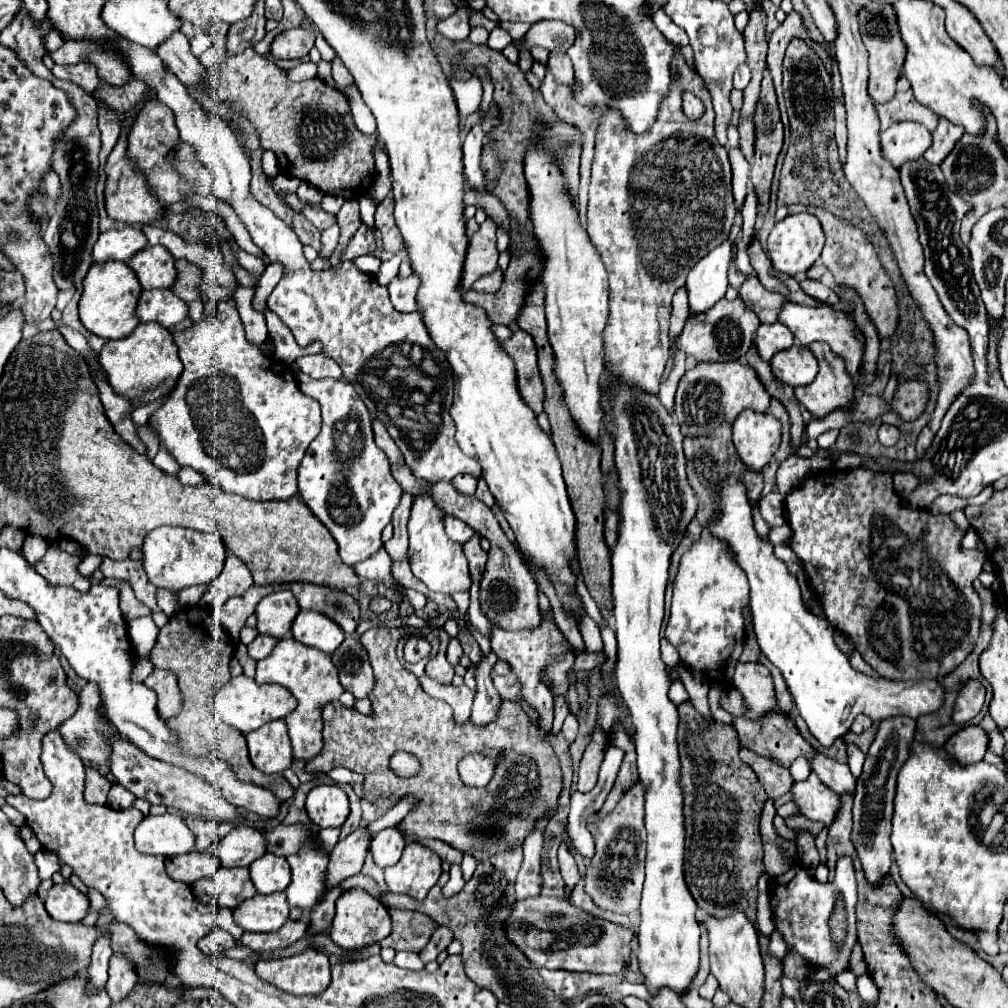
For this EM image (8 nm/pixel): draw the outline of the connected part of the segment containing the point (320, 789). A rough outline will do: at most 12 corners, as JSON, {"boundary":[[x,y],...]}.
{"boundary":[[335,784],[307,794],[307,816],[319,828],[339,828],[349,814]]}

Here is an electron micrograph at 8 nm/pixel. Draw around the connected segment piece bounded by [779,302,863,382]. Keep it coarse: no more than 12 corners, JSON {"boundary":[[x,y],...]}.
{"boundary":[[785,302],[779,322],[809,346],[827,342],[859,380],[857,324],[833,306]]}

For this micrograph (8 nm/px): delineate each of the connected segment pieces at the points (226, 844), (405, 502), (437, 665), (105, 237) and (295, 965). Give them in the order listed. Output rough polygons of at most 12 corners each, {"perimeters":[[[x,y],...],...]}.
{"perimeters":[[[233,828],[219,840],[223,866],[249,866],[265,854],[265,836]],[[403,490],[393,512],[393,538],[385,550],[393,560],[407,560],[407,520],[413,496]],[[437,630],[439,652],[427,662],[425,674],[443,684],[453,680],[445,658],[449,634]],[[139,226],[107,230],[95,262],[129,260],[147,246]],[[315,948],[259,960],[255,972],[291,994],[321,994],[329,958]]]}

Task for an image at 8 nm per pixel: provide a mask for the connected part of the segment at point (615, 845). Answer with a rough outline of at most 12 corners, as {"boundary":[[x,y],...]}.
{"boundary":[[637,782],[605,818],[587,818],[595,856],[585,894],[601,910],[639,908],[647,846]]}

